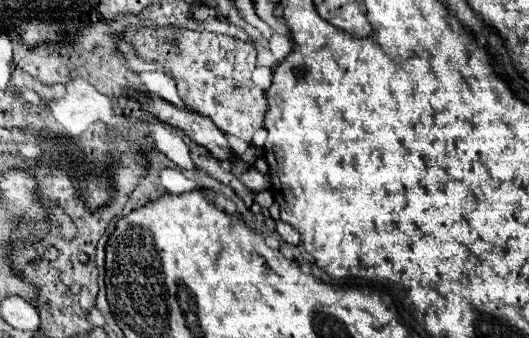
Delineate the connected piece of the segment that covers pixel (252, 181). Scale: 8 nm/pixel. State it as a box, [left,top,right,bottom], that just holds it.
[239,166,269,194]

